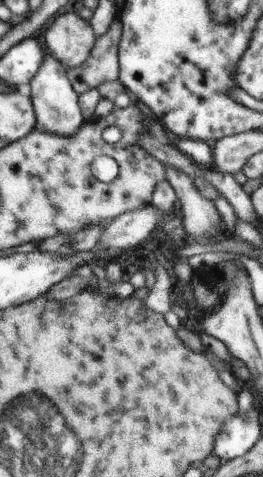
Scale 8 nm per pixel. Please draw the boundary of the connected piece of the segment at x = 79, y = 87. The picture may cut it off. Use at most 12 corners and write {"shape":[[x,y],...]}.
{"shape":[[114,18],[78,67],[65,69],[77,94],[117,79],[121,22]]}

